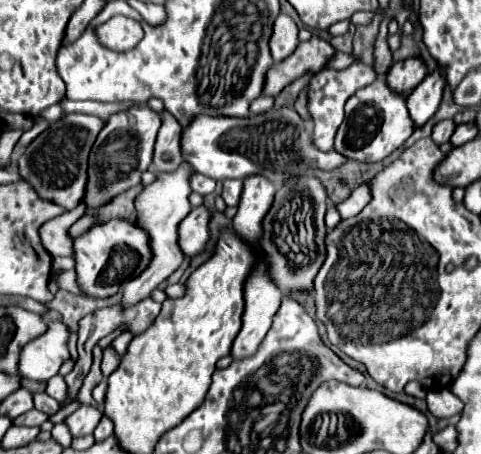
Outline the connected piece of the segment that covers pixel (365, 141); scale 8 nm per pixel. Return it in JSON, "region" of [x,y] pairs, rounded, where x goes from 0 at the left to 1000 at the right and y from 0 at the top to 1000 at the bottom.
{"region":[[[782,174],[773,187],[744,196],[719,222],[719,258],[699,289],[694,333],[728,355],[782,359],[823,333],[857,297],[857,289],[861,275],[848,258],[844,209],[811,200],[798,174]]]}

